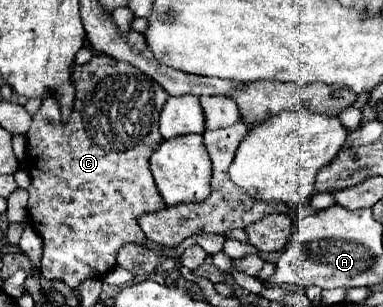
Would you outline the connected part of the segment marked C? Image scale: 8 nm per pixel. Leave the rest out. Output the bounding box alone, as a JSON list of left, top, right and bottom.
[24,54,168,290]

